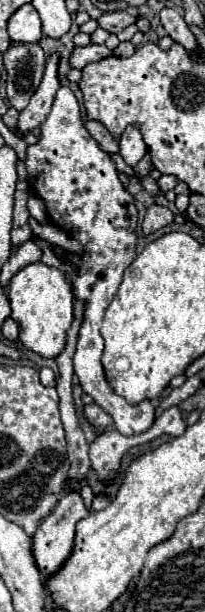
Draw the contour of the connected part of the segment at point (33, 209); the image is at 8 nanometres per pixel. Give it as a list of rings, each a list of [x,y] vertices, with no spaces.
[[[31,196],[31,198],[29,198],[27,208],[29,208],[29,214],[31,214],[37,222],[41,222],[41,224],[47,224],[47,222],[49,222],[49,218],[47,218],[47,212],[45,212],[45,206],[43,206],[41,198]]]

